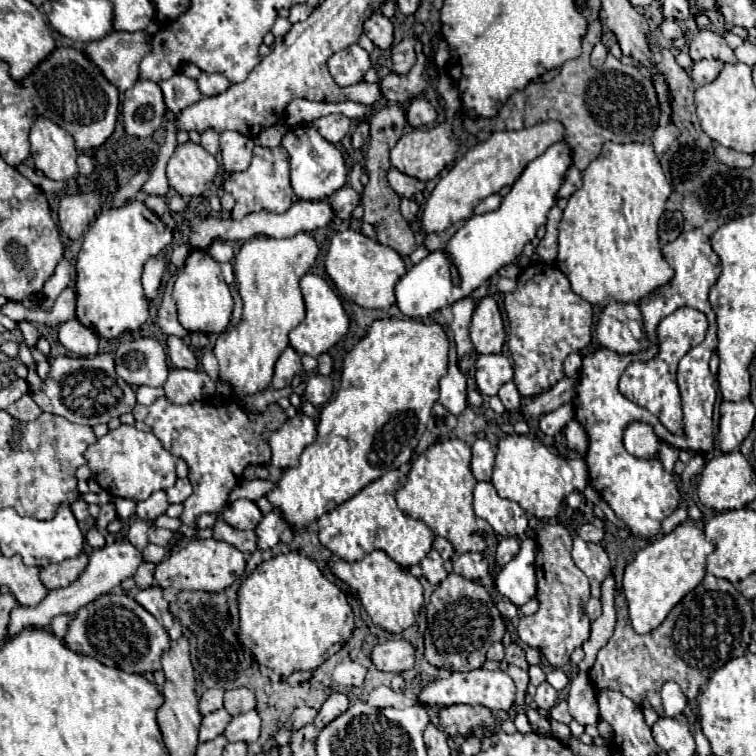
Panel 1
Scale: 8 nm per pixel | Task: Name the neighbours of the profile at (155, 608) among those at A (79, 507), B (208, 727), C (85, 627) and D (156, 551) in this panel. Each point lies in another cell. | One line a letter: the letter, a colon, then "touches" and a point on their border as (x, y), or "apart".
A: apart
B: apart
C: touches (143, 607)
D: apart

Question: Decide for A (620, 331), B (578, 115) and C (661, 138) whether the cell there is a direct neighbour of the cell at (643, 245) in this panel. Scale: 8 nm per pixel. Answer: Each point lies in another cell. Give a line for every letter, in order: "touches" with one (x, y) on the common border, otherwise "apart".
A: touches (619, 302)
B: touches (613, 142)
C: touches (653, 149)

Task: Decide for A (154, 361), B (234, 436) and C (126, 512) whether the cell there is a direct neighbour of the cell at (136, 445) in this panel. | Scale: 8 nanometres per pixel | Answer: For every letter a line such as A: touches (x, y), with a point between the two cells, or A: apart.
A: apart
B: touches (163, 445)
C: touches (128, 499)

